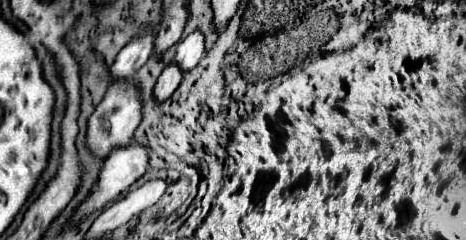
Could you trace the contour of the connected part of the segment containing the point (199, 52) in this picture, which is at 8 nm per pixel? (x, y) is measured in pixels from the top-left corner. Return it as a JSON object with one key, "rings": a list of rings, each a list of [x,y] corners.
{"rings":[[[194,29],[180,45],[176,53],[176,63],[182,67],[182,71],[190,71],[196,67],[200,57],[204,55],[204,33],[200,29]]]}

